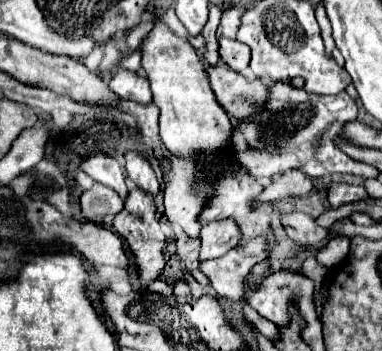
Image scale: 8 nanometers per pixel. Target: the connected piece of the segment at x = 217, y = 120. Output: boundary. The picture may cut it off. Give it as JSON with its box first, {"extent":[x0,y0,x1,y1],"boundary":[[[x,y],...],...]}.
{"extent":[141,22,277,252],"boundary":[[[157,22],[155,28],[145,38],[145,42],[141,44],[141,52],[143,52],[141,62],[151,82],[153,104],[159,106],[161,110],[159,128],[161,128],[161,140],[165,148],[177,158],[207,166],[207,170],[213,174],[213,178],[209,180],[213,192],[207,198],[203,212],[199,214],[199,224],[221,222],[225,218],[233,218],[241,230],[241,242],[237,248],[243,248],[243,244],[255,236],[265,236],[267,252],[271,252],[277,244],[275,232],[271,226],[273,204],[255,202],[255,198],[261,196],[261,192],[265,190],[263,184],[259,184],[249,174],[247,168],[239,166],[229,156],[233,124],[229,116],[223,112],[223,108],[219,106],[219,102],[215,100],[205,68],[199,62],[193,46],[185,38],[179,38],[163,22]]]}

